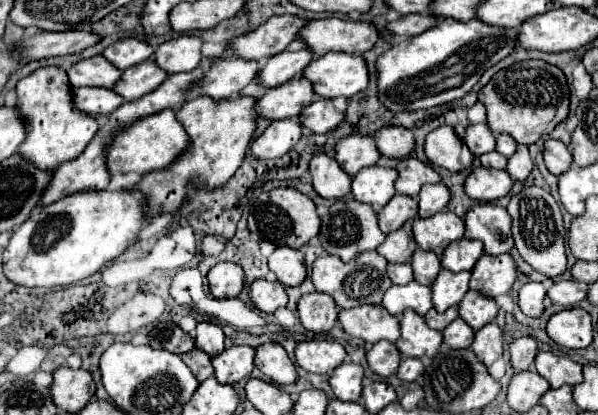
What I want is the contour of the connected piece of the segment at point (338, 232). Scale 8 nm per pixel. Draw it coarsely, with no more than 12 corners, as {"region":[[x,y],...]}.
{"region":[[338,200],[320,244],[342,260],[386,238],[370,204]]}

